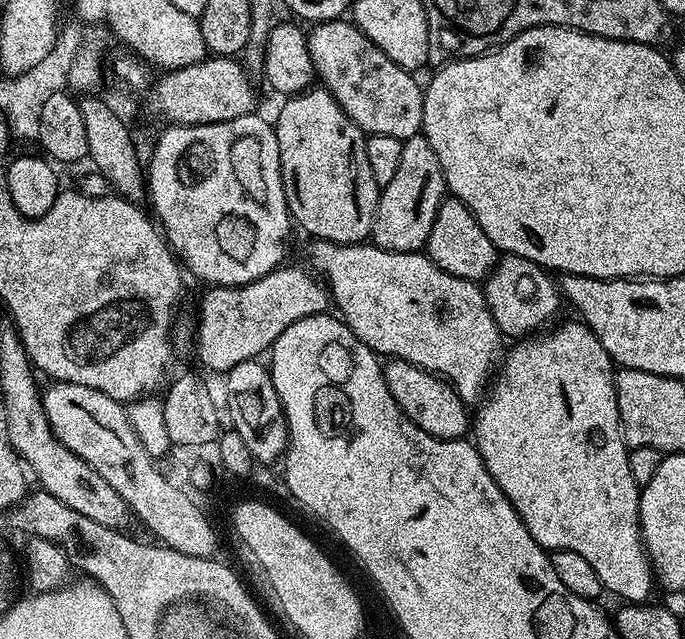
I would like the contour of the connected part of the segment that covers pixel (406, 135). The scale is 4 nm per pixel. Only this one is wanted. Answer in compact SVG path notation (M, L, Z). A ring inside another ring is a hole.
M351 19L321 20L311 25L306 36L308 57L316 67L318 80L327 88L330 95L342 106L342 110L352 119L365 134L390 134L390 138L409 140L412 136L421 135L424 127L424 88L415 80L409 69L398 66L370 38L366 38L363 30L356 27Z

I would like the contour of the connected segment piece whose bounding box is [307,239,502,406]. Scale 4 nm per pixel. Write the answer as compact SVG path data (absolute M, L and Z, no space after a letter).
M313 239L311 243L307 263L322 277L331 303L337 308L335 311L367 348L381 357L405 360L442 377L469 406L481 399L486 381L502 352L502 333L488 309L483 287L479 283L463 280L442 270L423 251L391 252L377 248L371 242L332 244L329 240Z

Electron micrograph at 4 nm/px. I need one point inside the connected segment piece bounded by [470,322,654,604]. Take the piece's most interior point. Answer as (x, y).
(549, 433)

